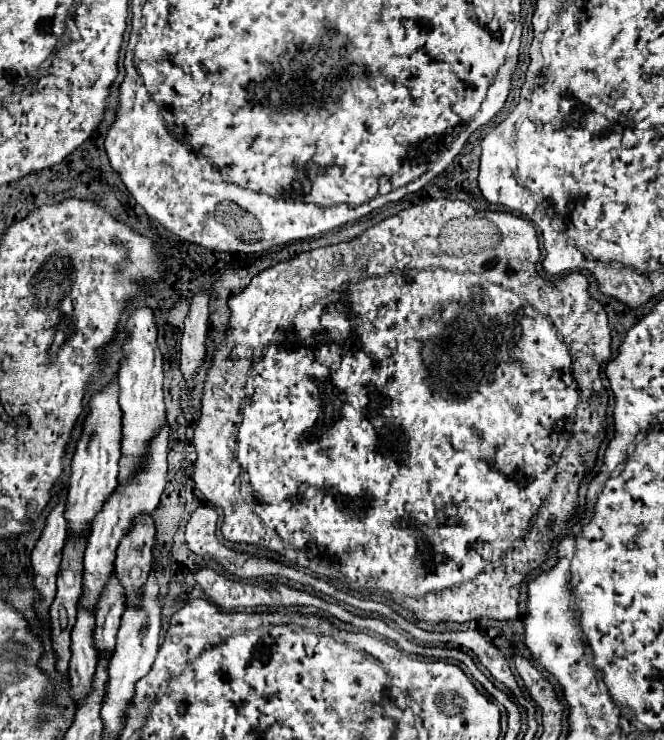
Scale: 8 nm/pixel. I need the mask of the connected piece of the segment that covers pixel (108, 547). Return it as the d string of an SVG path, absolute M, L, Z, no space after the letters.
M166 423L166 425L162 425L162 433L158 435L158 441L154 441L154 445L150 445L150 457L146 457L148 467L142 469L142 473L138 473L138 477L134 477L134 481L126 481L126 485L118 483L118 489L114 489L114 495L110 495L110 501L106 501L106 505L102 505L98 517L94 517L94 525L92 525L92 531L88 537L88 547L84 551L84 591L82 591L78 605L88 607L88 609L96 607L98 597L114 569L116 547L118 547L120 539L130 531L132 521L140 513L152 513L158 507L160 495L166 485L168 435L170 435L170 427Z

